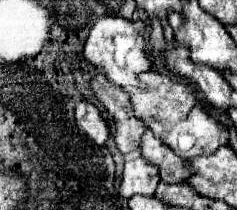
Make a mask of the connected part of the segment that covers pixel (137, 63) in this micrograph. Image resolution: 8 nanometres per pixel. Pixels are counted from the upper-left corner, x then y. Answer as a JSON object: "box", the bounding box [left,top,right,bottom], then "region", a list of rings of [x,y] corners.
{"box":[84,16,152,86],"region":[[[102,16],[90,28],[90,34],[84,44],[86,62],[94,64],[104,72],[104,76],[116,86],[138,86],[136,74],[150,70],[152,62],[144,52],[144,22],[132,22],[118,16]]]}

